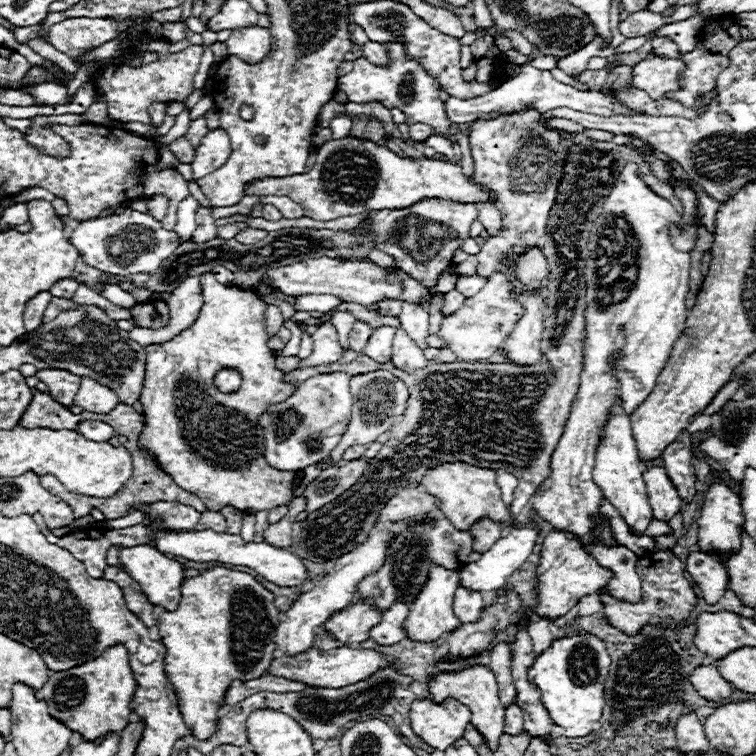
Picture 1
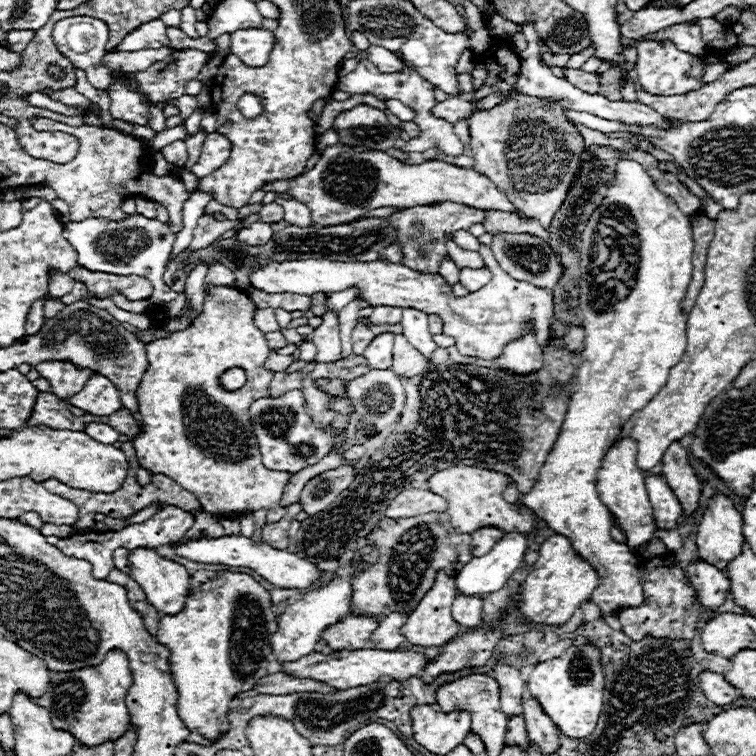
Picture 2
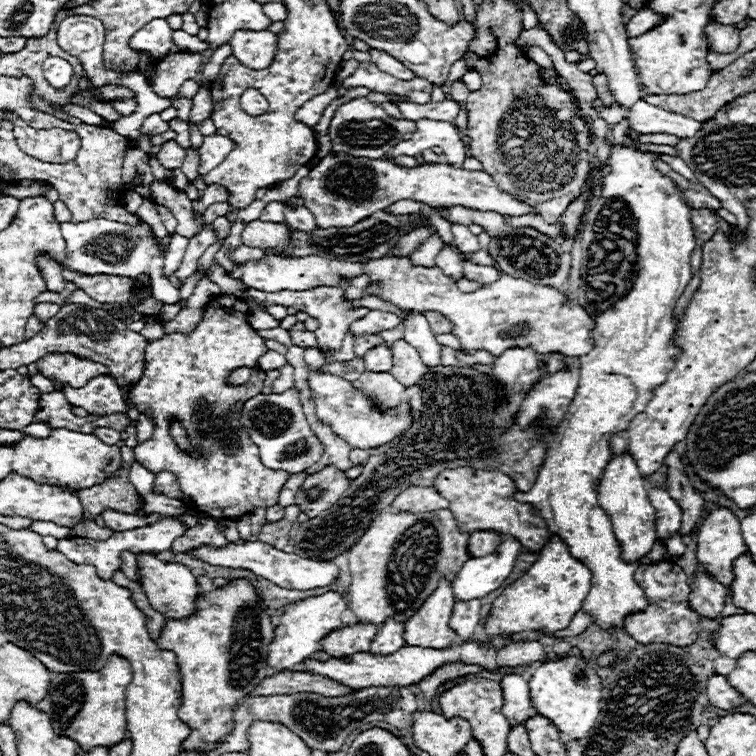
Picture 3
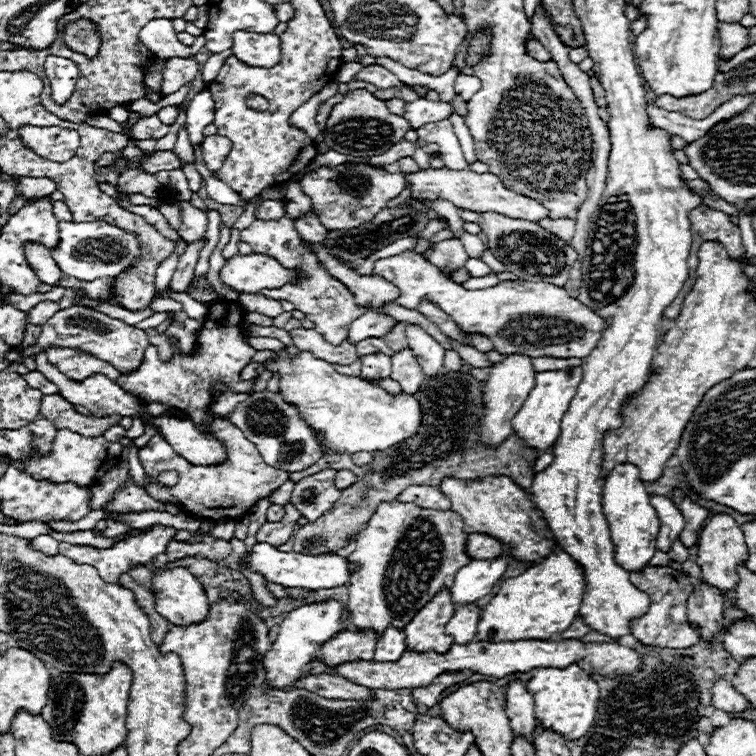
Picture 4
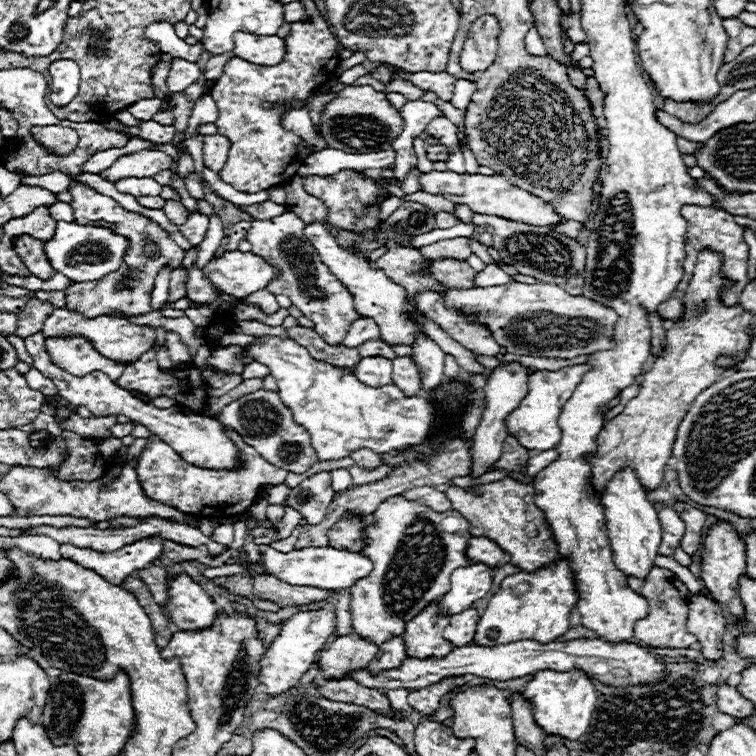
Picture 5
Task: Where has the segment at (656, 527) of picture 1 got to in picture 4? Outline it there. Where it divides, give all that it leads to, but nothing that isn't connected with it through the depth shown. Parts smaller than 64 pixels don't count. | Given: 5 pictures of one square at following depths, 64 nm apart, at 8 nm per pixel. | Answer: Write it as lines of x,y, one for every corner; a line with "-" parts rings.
680,540
674,542
674,546
670,548
670,558
672,558
674,562
680,562
680,564
682,564
682,562
688,560
688,556
690,556
690,554
688,554
688,550
684,548
684,544
682,544

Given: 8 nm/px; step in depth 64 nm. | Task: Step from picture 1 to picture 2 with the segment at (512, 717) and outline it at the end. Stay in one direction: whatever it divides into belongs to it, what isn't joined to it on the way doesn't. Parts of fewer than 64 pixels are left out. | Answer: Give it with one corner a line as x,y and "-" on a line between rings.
514,716
514,718
508,720
506,744
508,744
508,746
520,746
524,752
528,752
530,740
528,740
526,726
524,726
524,718
522,718
522,716

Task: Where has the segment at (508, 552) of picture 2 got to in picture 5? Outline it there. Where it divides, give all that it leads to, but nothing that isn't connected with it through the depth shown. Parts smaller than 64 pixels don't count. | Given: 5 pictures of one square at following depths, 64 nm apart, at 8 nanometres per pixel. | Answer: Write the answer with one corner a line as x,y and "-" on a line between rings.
470,564
458,568
450,578
450,590
438,598
438,614
452,616
468,610
472,602
482,598
492,586
494,570
484,564

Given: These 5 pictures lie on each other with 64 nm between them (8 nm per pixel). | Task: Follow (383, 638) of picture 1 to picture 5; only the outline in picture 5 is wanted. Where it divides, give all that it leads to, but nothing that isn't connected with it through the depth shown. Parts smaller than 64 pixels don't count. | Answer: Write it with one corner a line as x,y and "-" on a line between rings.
392,638
390,642
382,644
378,654
374,656
374,660
370,662
370,674
380,674
380,672
388,672
394,668
400,668
402,662
406,660
406,650
404,650
404,640
402,638

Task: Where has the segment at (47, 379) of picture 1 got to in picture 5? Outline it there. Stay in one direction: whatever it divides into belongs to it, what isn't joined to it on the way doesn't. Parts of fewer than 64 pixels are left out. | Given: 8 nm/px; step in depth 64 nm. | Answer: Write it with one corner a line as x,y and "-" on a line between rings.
82,336
48,338
45,340
45,347
50,362
70,374
90,374
90,370
102,370
104,374
110,374
110,378
118,380
124,370
124,364
104,358

